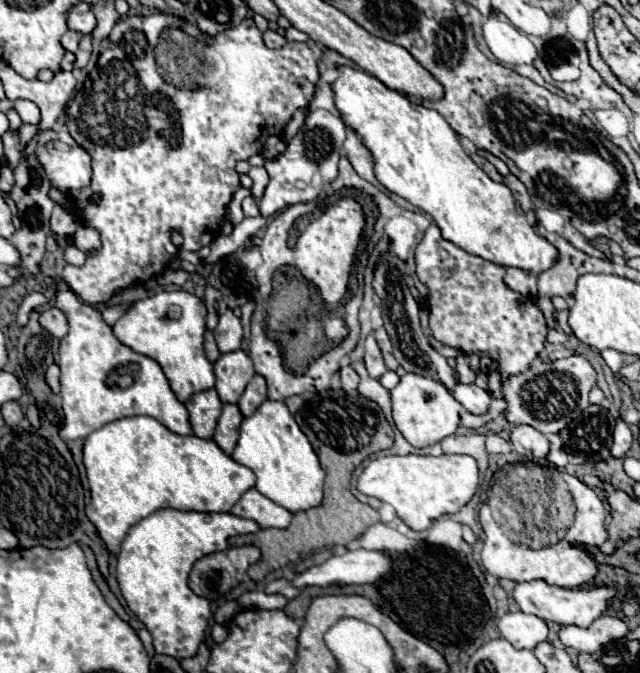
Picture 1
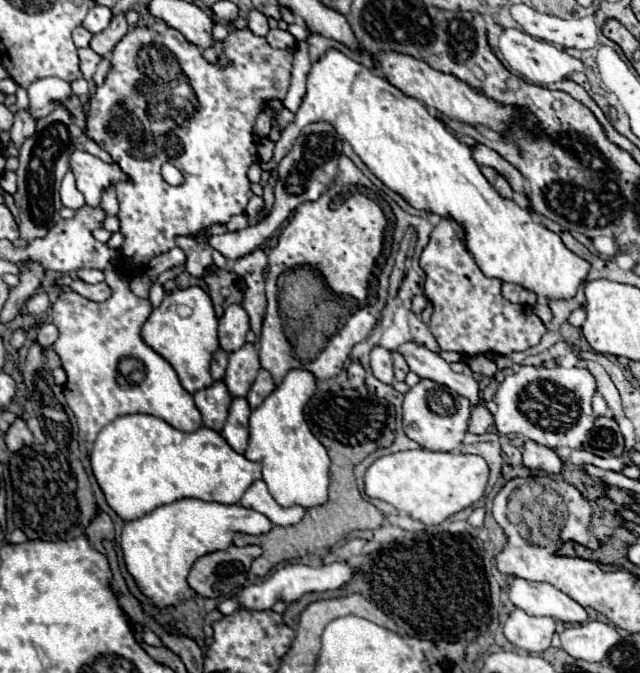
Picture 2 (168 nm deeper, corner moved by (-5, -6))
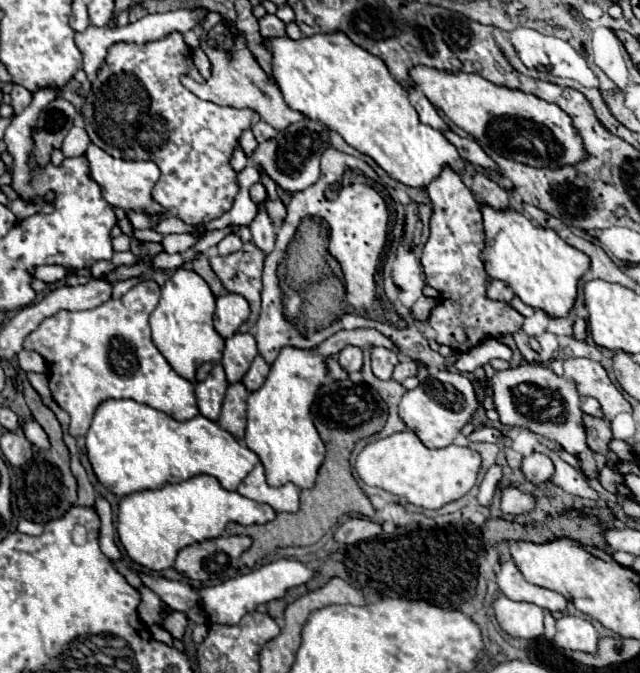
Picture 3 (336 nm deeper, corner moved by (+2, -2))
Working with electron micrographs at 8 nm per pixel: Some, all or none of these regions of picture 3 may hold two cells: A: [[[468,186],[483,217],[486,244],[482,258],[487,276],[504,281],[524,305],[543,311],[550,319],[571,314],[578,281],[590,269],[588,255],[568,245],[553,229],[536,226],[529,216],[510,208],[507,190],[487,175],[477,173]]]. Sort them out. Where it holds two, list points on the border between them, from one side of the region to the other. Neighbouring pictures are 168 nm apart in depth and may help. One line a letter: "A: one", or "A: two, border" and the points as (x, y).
A: two, border (480, 206), (488, 204), (494, 209), (509, 208)

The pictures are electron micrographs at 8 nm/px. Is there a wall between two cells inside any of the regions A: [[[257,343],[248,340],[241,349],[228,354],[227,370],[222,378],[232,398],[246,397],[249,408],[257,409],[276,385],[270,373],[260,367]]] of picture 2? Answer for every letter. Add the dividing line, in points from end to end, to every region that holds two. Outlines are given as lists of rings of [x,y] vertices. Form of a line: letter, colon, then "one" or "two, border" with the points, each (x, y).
A: two, border (261, 368), (256, 374), (246, 396)

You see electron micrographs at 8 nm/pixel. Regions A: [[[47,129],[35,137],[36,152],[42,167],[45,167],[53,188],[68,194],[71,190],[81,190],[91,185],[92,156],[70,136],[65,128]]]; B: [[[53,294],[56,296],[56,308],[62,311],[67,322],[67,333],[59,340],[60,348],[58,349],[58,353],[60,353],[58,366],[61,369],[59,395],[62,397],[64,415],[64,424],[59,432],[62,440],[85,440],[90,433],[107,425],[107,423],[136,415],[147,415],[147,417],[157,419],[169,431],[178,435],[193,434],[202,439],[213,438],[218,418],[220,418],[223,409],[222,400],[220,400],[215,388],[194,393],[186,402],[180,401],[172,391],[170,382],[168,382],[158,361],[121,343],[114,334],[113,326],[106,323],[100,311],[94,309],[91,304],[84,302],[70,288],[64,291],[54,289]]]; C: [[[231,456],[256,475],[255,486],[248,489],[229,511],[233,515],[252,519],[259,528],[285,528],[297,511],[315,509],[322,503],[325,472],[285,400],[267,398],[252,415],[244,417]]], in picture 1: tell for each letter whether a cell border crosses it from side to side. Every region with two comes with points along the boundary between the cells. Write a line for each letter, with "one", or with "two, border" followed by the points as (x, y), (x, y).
A: one
B: two, border (185, 402), (184, 406), (188, 412), (189, 425), (193, 433)
C: two, border (254, 486), (271, 500), (293, 513)

